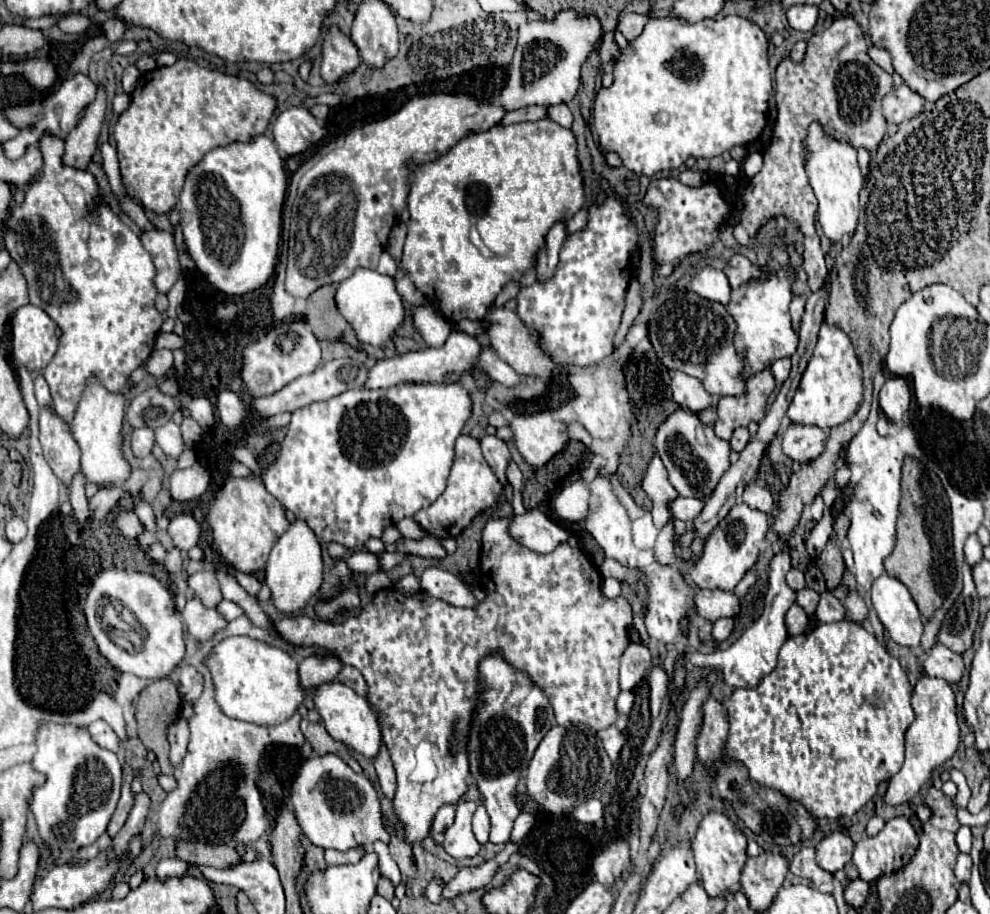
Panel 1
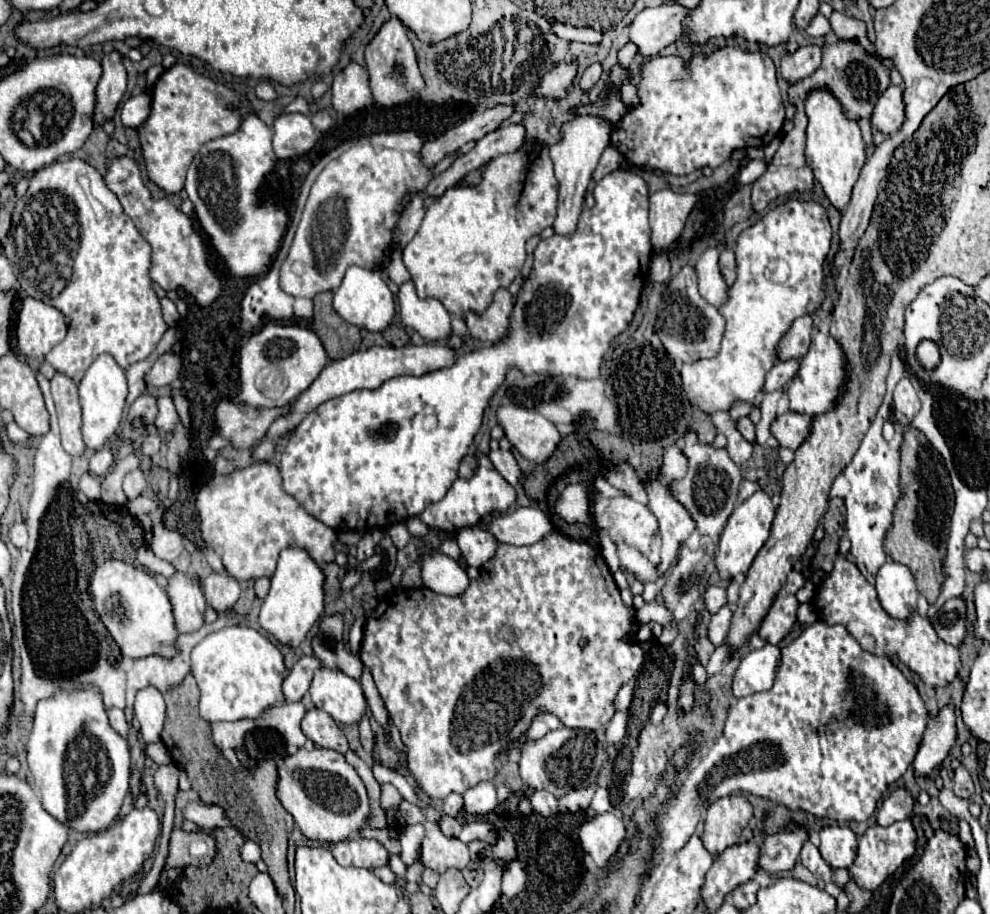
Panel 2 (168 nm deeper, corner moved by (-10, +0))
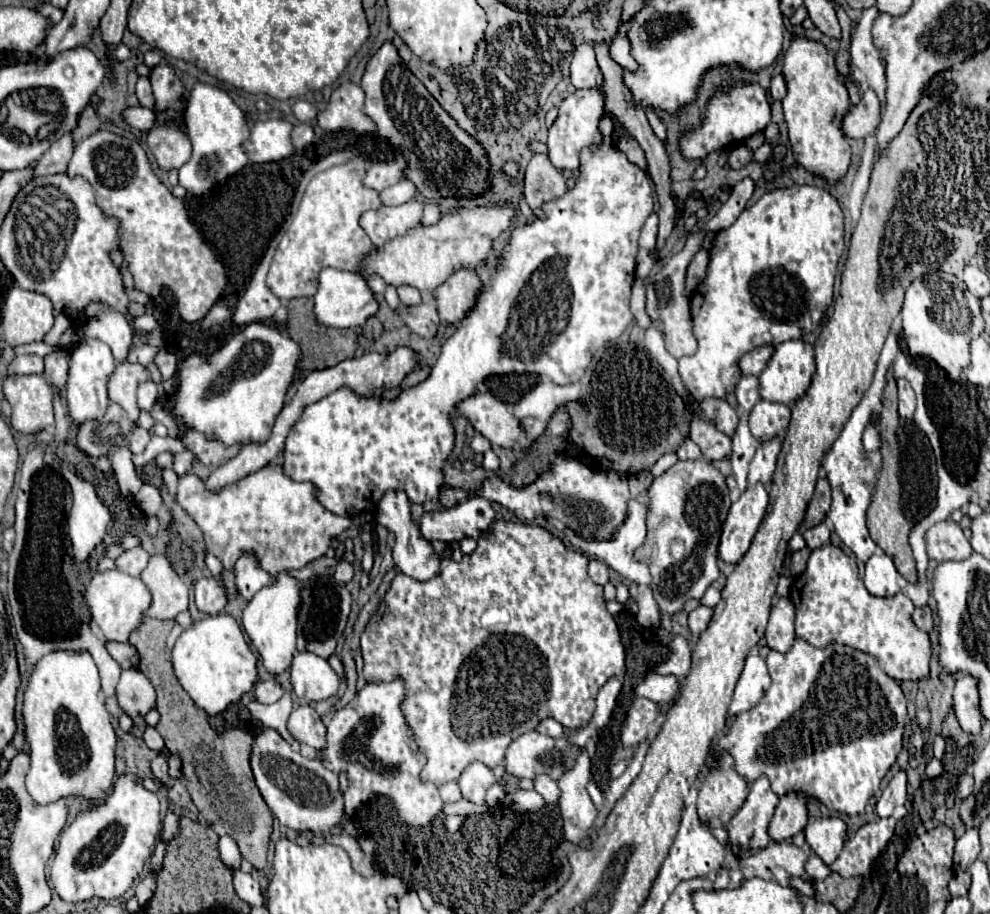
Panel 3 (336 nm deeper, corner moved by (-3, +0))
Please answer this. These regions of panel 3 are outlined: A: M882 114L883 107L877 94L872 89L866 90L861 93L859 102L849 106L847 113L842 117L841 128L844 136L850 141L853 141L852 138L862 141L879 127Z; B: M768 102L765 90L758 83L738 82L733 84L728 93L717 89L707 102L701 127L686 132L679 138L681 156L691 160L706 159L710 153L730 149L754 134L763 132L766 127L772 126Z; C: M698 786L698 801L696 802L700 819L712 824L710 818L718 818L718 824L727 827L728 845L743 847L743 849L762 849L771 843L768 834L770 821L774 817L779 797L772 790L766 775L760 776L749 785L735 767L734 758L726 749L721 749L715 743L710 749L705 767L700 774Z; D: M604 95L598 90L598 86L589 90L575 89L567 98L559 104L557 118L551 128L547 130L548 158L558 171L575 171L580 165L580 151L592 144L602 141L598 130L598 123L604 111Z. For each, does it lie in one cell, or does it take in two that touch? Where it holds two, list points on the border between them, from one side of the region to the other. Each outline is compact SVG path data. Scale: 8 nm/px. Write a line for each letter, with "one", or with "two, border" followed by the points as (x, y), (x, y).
A: one
B: one
C: two, border (750, 785), (743, 803), (726, 825)
D: one

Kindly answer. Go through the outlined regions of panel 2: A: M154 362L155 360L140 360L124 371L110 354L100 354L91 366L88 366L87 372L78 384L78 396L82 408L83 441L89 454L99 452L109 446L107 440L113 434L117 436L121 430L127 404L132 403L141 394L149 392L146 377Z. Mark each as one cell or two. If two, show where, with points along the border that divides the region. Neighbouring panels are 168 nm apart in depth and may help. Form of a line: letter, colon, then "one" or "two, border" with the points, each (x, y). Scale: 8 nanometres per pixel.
A: two, border (126, 371), (127, 387), (127, 403)

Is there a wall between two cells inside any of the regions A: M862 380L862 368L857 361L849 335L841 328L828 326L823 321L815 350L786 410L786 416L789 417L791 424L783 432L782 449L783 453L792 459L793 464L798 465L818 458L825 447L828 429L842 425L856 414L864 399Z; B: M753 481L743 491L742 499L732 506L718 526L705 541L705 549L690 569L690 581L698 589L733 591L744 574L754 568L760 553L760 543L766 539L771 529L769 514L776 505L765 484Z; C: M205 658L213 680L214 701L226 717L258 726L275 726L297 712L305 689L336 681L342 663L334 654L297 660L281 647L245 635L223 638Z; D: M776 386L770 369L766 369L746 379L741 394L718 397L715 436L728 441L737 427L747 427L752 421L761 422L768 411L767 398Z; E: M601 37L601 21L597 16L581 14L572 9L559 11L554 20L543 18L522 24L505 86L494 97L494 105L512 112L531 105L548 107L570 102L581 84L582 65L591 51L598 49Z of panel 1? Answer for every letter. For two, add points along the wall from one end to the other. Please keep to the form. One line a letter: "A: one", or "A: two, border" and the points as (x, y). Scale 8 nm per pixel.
A: two, border (791, 423), (817, 425), (826, 431)
B: two, border (741, 500), (764, 511), (768, 515)
C: two, border (298, 661), (297, 681), (304, 689)
D: one
E: one

